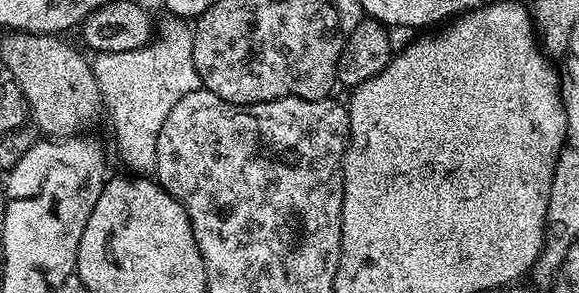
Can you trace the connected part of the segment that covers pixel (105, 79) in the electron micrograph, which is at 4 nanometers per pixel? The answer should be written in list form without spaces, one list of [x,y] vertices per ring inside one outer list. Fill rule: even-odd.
[[[166,17],[156,37],[135,51],[116,53],[93,60],[94,76],[105,110],[118,137],[118,151],[134,173],[150,173],[156,165],[156,137],[176,101],[193,96],[200,80],[194,67],[194,32],[187,20]]]

